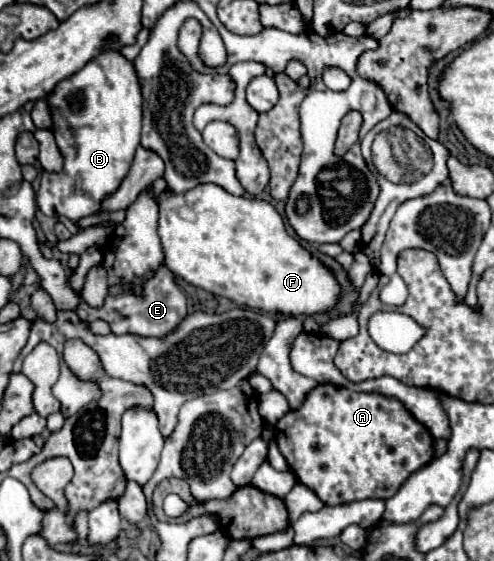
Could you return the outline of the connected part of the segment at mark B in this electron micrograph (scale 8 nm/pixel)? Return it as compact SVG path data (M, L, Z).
M105 51L101 57L89 61L81 71L73 77L61 81L45 101L51 107L51 131L55 135L59 153L63 157L63 169L59 173L43 171L41 187L37 191L37 207L43 215L55 217L63 215L69 221L77 223L87 215L95 215L101 211L101 203L113 195L125 175L129 173L131 161L135 157L135 149L139 145L141 133L141 87L133 63L129 63L119 51Z

